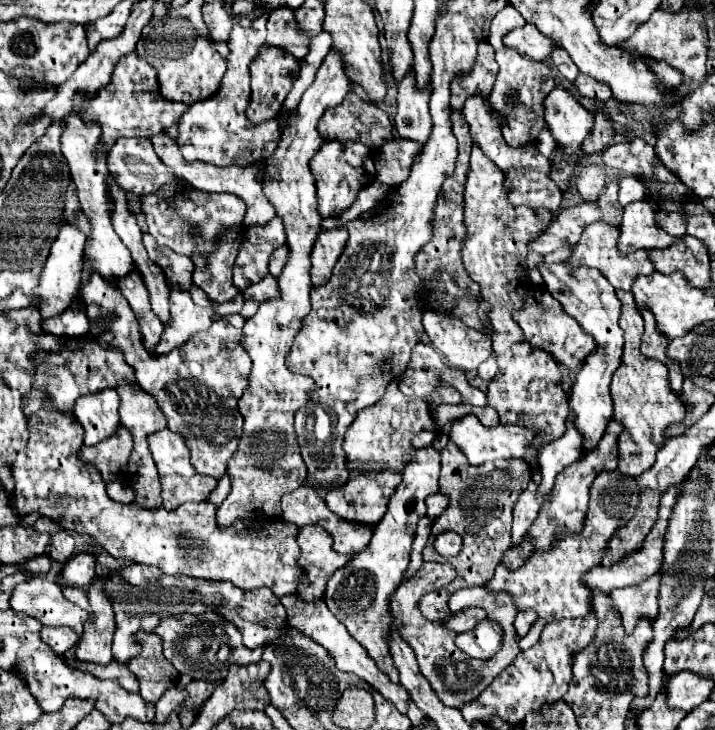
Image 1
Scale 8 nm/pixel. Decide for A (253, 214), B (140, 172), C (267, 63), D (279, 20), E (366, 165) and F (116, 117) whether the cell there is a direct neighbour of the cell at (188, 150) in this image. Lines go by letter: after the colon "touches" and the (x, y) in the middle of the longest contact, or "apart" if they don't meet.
A: touches (221, 166)
B: apart
C: touches (250, 91)
D: touches (266, 28)
E: apart
F: touches (183, 114)

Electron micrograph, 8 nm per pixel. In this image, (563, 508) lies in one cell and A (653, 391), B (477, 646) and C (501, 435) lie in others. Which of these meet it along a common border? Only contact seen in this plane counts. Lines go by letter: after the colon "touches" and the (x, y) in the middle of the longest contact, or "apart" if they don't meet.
A: touches (618, 439)
B: apart
C: apart

